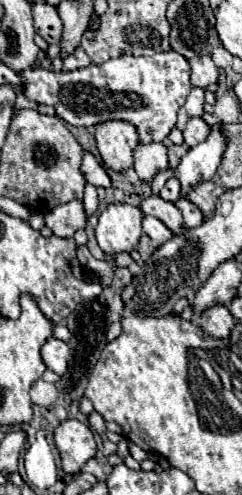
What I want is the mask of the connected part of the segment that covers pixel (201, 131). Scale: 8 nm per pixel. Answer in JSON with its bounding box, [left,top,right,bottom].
[184,117,208,147]

